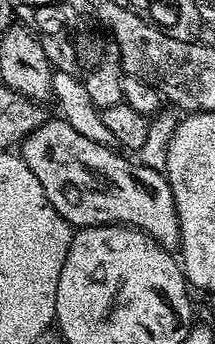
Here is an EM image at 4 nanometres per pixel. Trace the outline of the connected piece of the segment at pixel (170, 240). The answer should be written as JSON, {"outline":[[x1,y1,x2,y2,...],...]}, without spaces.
{"outline":[[63,125,62,130,46,130,39,128,26,135,20,146,20,157,36,172,40,184,44,188,44,196,64,216,64,220,72,228,83,226,135,226,171,252,179,249,182,240,182,229,176,212,176,204,172,200,172,188,168,184,165,173,153,170,134,160,129,162,117,149,96,144,96,140,88,140,88,136,80,136,76,128]]}

